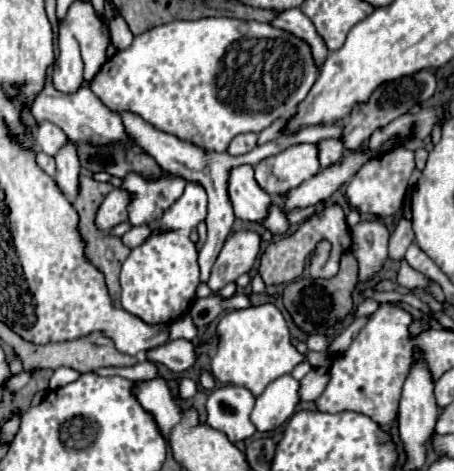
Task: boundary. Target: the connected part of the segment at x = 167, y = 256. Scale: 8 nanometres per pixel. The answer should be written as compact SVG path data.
M188 182L182 198L152 224L156 226L156 232L124 260L120 272L120 304L126 312L138 316L146 324L172 324L190 310L200 282L198 252L190 240L190 232L198 222L206 220L206 204L208 198L204 188L196 182Z

